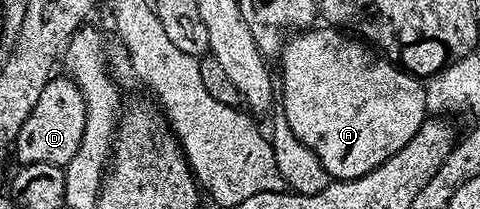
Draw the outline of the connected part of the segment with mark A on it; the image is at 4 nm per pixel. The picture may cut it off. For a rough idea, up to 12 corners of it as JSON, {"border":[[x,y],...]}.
{"border":[[320,25],[278,62],[282,113],[333,180],[429,118],[415,74]]}

